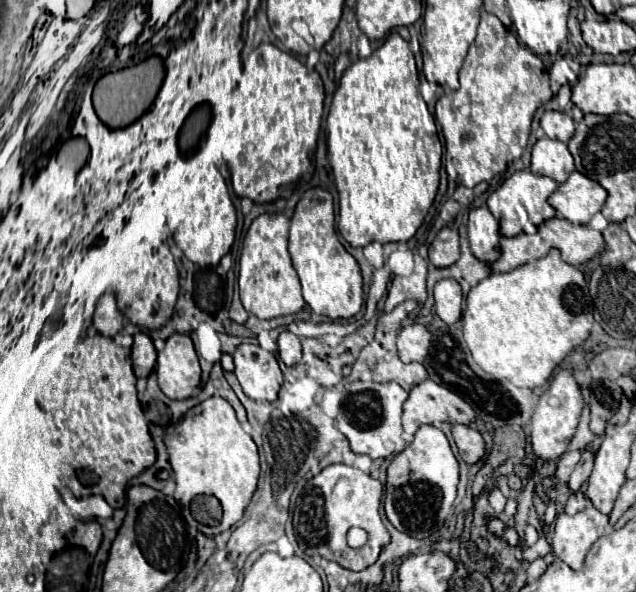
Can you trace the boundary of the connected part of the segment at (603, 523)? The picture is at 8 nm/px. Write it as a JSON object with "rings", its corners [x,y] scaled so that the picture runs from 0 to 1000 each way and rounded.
{"rings":[[[932,853],[904,867],[901,873],[882,867],[873,877],[873,894],[863,907],[863,921],[869,938],[888,948],[898,961],[910,961],[917,954],[920,934],[926,924],[951,904],[958,890],[958,873],[942,867]]]}

